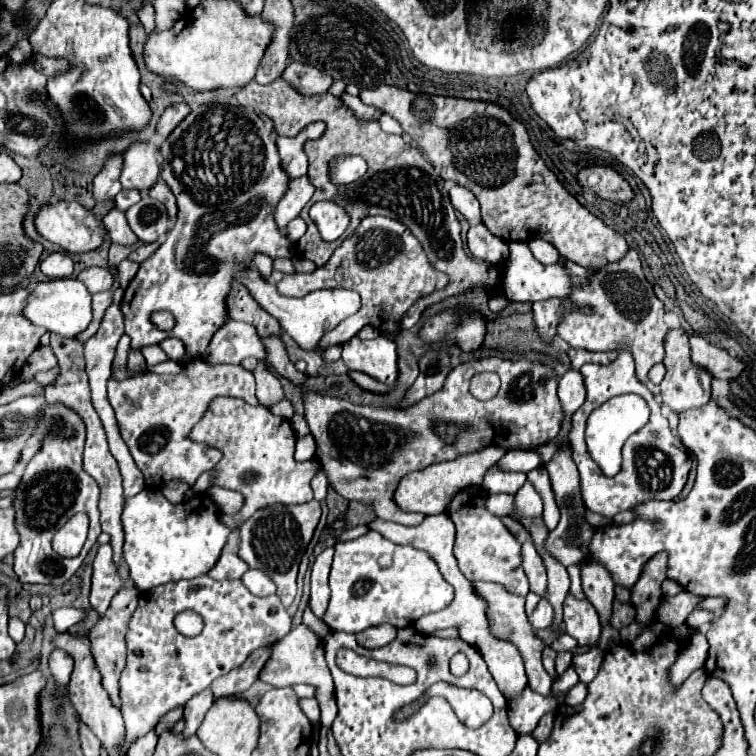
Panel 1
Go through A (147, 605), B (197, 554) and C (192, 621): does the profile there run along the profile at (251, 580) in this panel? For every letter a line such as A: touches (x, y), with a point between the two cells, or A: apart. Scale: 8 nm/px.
A: touches (252, 592)
B: apart
C: apart

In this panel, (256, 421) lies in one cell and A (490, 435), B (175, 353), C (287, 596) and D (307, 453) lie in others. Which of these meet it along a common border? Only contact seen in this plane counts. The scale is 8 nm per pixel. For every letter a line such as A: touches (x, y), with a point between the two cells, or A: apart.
A: touches (319, 462)
B: apart
C: touches (270, 504)
D: touches (295, 457)

